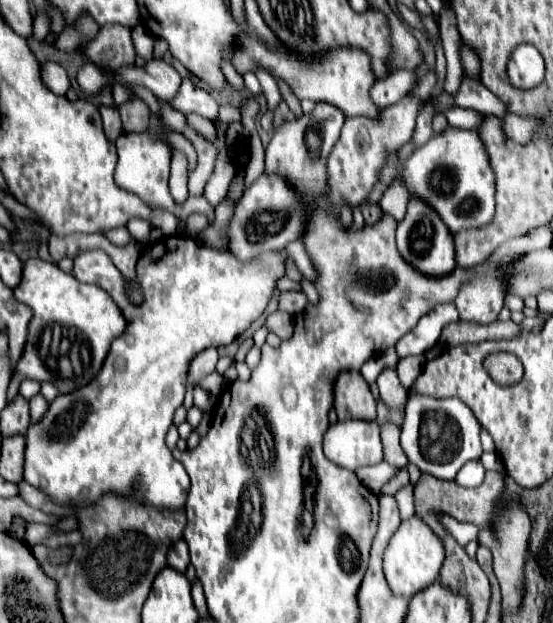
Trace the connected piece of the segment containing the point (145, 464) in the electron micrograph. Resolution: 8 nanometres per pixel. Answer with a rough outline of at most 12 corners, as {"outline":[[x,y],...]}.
{"outline":[[181,235],[73,261],[127,319],[99,375],[25,435],[23,479],[65,507],[181,511],[165,445],[187,365],[285,273]]}

